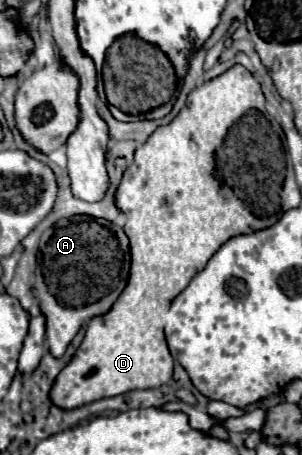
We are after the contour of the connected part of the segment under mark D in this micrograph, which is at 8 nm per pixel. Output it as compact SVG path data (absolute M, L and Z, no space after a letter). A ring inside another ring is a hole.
M234 65L234 67L232 67L232 69L228 69L228 71L226 71L226 73L222 73L222 75L220 75L220 77L216 77L216 79L212 79L212 81L206 81L206 83L204 83L204 85L200 85L200 87L196 87L196 89L194 89L194 91L192 91L192 93L190 93L190 95L188 95L188 101L186 101L186 105L184 105L184 109L182 109L182 111L180 111L180 113L178 113L178 117L176 117L176 119L174 119L174 121L172 121L172 123L168 123L168 125L164 125L164 127L158 127L158 129L156 129L156 131L154 131L154 133L152 133L152 135L150 135L150 137L148 137L148 141L146 141L146 143L144 143L144 145L142 145L142 147L138 147L138 149L136 149L136 153L134 153L134 163L132 163L132 165L130 165L130 167L128 167L128 169L126 169L126 171L124 171L124 175L122 175L122 181L120 181L120 187L118 187L118 189L116 189L116 207L120 207L120 211L122 211L122 213L124 213L124 215L126 215L126 225L124 225L124 233L126 233L126 235L128 235L128 239L130 239L130 247L132 247L132 267L130 267L130 275L128 275L128 287L124 287L124 291L122 291L122 293L120 293L120 299L116 299L116 303L114 303L114 305L112 305L112 311L108 311L108 315L102 315L102 321L90 321L90 323L88 323L88 329L86 329L86 335L84 335L84 339L82 339L82 343L80 343L80 347L78 347L78 349L76 349L76 353L74 353L74 355L72 355L72 359L70 359L70 363L68 363L68 365L66 365L66 367L64 367L64 369L62 369L62 371L60 371L60 375L58 375L58 377L56 377L56 383L54 383L54 385L52 385L52 391L50 391L50 399L52 399L52 403L56 403L56 407L60 407L60 409L76 409L76 407L82 407L82 405L86 405L86 403L92 403L92 401L98 401L98 399L104 399L104 397L116 397L116 395L122 395L122 393L128 393L128 391L134 391L134 389L150 389L150 387L160 387L160 385L164 385L164 383L168 383L168 381L170 381L170 379L172 379L172 367L174 367L174 359L172 359L172 355L170 355L170 351L168 351L168 347L166 347L166 341L164 341L164 325L162 325L162 311L164 311L164 309L166 309L166 305L170 305L170 299L172 299L172 295L176 295L176 293L180 293L180 291L184 291L184 289L186 289L186 285L188 285L188 283L190 283L190 281L192 281L192 277L194 277L194 275L196 275L196 273L200 273L200 271L202 271L202 269L204 269L204 267L206 267L206 263L208 263L208 261L210 261L210 257L212 257L212 255L214 255L214 253L216 253L216 251L218 251L218 249L220 249L220 245L224 245L224 243L226 243L226 241L228 241L228 239L232 239L232 237L238 237L238 235L248 235L248 233L252 233L252 231L260 231L260 229L268 229L268 227L264 227L264 223L268 223L268 217L264 217L264 219L260 219L260 217L256 217L256 215L252 215L252 213L250 213L250 209L248 209L248 207L244 207L244 203L242 203L242 199L240 199L240 197L236 197L236 195L234 195L234 193L232 193L232 189L230 189L230 187L224 187L224 185L220 185L220 183L218 183L218 181L216 181L216 179L214 179L214 151L216 151L216 149L218 149L218 147L220 147L220 145L222 145L222 141L224 141L224 137L226 137L226 133L228 133L228 127L230 127L230 125L232 125L232 123L234 123L234 121L238 121L238 119L240 119L240 115L242 115L242 113L244 113L244 111L246 111L246 109L260 109L260 107L264 107L264 103L266 103L266 101L264 101L264 95L262 95L262 89L260 89L260 83L258 83L258 81L256 81L256 79L254 79L254 77L252 77L252 73L250 73L250 71L248 71L248 69L244 69L244 67L242 67L242 65ZM170 277L178 277L178 289L180 289L180 291L176 291L176 285L174 285L174 289L172 289L172 285L170 285L170 281L168 281L168 279L170 279Z

